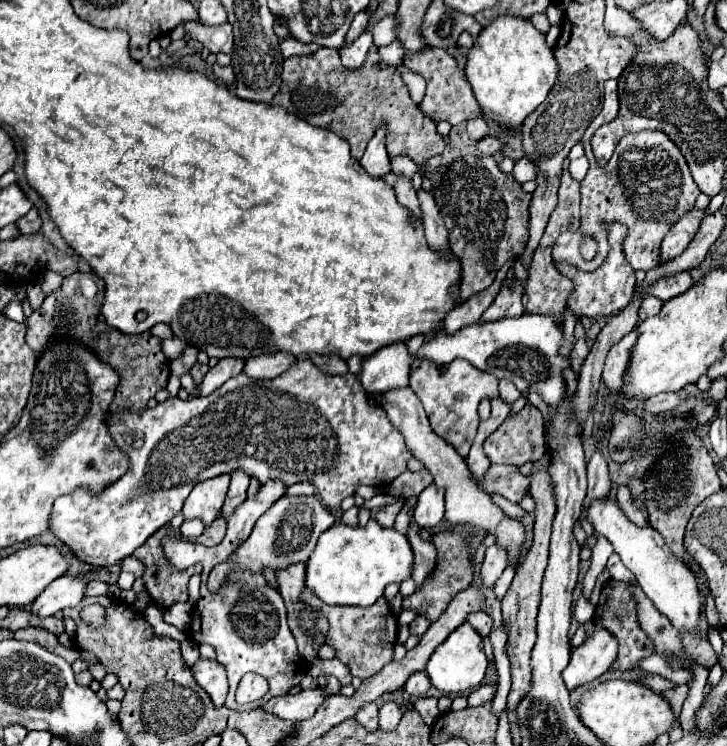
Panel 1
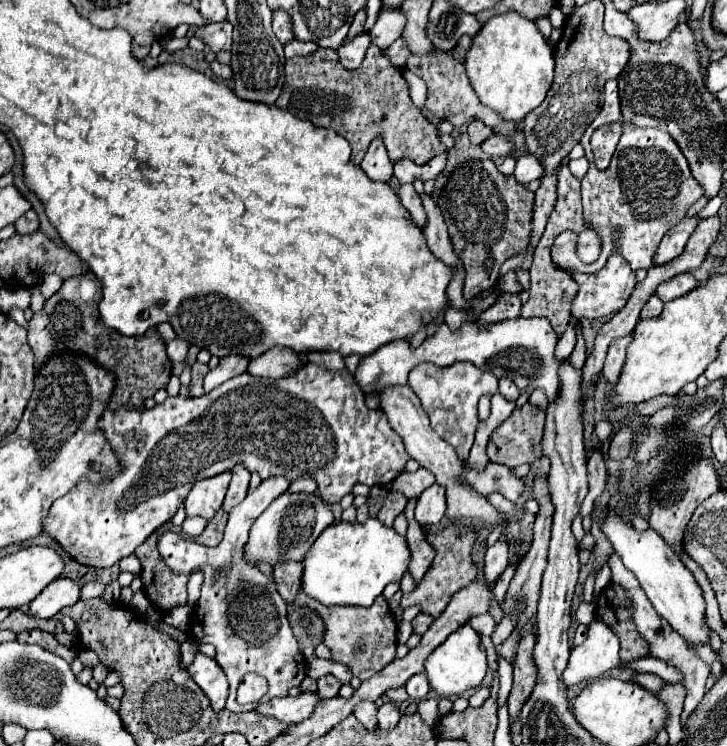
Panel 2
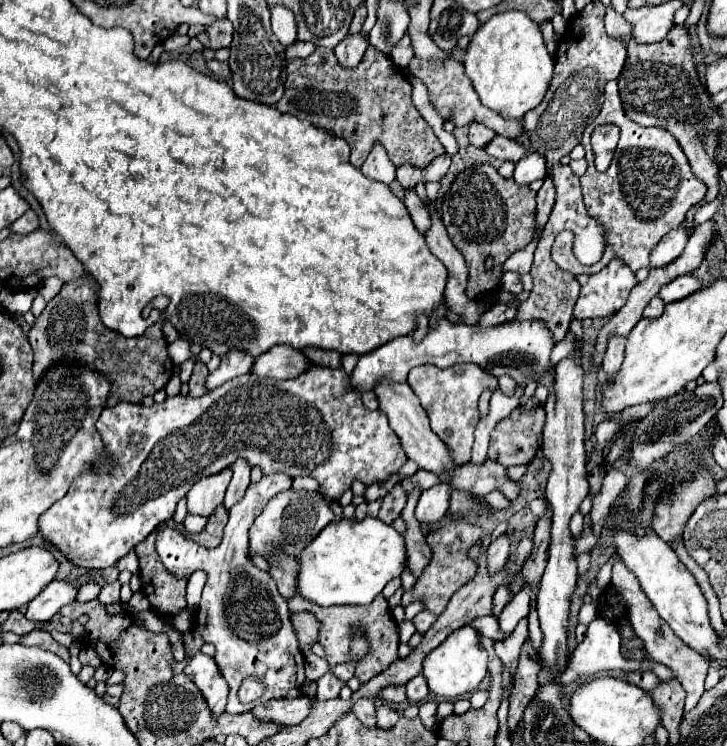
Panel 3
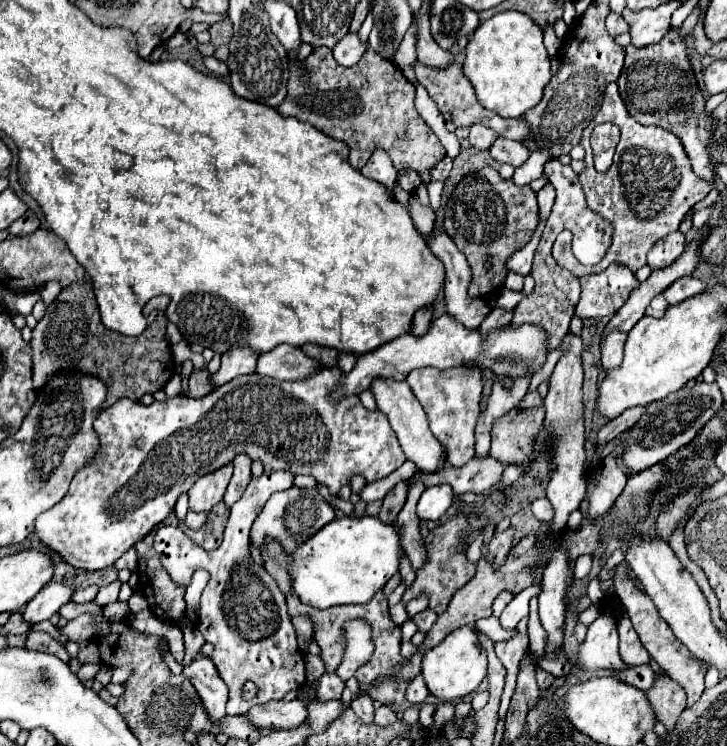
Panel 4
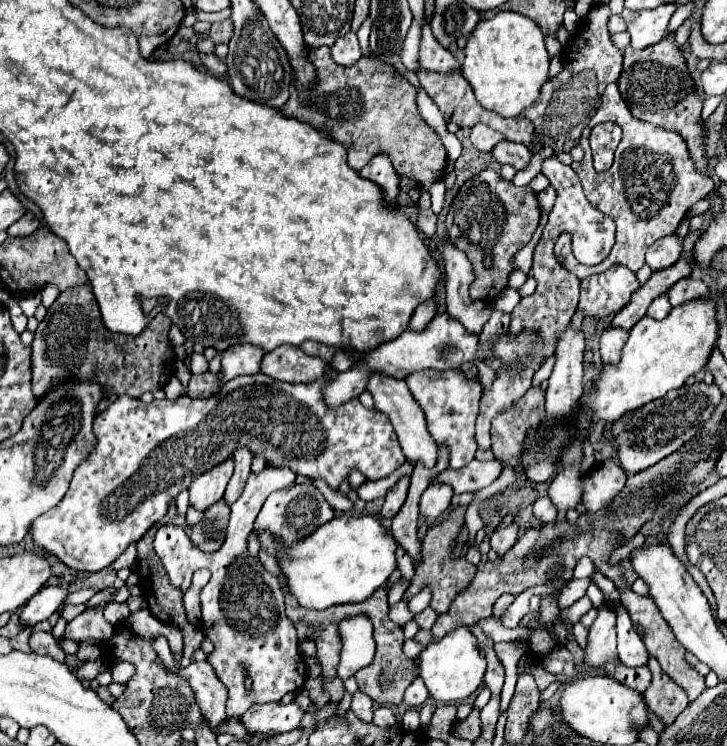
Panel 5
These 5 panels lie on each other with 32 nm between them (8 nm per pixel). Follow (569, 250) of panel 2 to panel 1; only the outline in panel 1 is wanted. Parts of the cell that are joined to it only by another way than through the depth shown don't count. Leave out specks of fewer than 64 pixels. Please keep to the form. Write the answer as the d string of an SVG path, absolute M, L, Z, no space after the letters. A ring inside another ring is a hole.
M608 80L604 84L602 112L592 120L592 124L588 126L588 130L580 140L586 150L586 158L590 160L590 170L582 180L582 226L576 232L567 231L558 236L552 250L552 258L554 262L566 262L584 272L598 270L610 250L608 232L600 224L618 222L628 230L622 242L622 252L626 260L632 264L634 270L648 272L658 266L656 252L660 250L660 240L668 234L672 224L676 224L690 208L694 208L700 188L690 176L686 158L662 130L626 132L612 156L612 164L600 168L592 154L592 134L602 124L608 124L614 118L618 118L618 90L616 90L616 80ZM582 234L590 234L598 242L598 254L590 262L580 256Z

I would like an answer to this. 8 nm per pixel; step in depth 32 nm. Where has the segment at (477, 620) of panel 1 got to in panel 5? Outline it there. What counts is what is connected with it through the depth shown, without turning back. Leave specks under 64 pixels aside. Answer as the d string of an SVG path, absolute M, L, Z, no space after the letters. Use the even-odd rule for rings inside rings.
M490 616L488 620L482 620L480 622L482 630L494 640L494 642L512 642L512 640L518 640L518 638L530 638L532 633L530 628L521 628L516 626L516 628L506 628L500 620L496 620L494 616Z

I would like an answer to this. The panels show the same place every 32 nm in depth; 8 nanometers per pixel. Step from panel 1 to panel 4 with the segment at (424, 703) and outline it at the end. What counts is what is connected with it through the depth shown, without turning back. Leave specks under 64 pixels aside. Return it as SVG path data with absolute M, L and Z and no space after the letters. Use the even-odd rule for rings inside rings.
M422 704L419 709L419 721L422 726L426 729L432 726L434 720L434 706L430 706L430 704Z

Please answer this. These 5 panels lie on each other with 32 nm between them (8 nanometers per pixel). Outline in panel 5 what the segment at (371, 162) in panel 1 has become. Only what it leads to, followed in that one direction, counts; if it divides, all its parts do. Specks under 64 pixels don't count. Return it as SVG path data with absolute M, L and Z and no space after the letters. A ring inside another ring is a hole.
M374 156L372 162L368 162L358 174L380 186L384 194L384 204L388 208L400 208L398 204L400 178L396 176L396 170L392 168L392 162L388 160L388 156Z

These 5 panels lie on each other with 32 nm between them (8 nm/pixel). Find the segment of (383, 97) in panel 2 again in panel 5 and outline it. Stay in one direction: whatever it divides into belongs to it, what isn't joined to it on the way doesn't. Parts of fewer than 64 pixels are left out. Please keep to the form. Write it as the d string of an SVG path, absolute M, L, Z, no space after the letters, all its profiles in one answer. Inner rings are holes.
M322 46L322 48L310 50L308 58L312 60L312 64L318 70L318 84L308 88L308 90L298 90L296 84L292 82L290 100L282 108L282 112L286 116L292 116L296 120L312 124L318 130L328 132L336 142L344 144L344 148L348 152L348 166L350 168L360 170L376 154L386 154L392 160L392 166L400 176L414 178L420 188L430 190L434 180L440 180L440 174L446 166L448 156L446 156L446 150L444 150L438 134L424 122L424 118L420 116L420 112L416 108L416 94L418 94L416 88L406 78L396 78L394 70L388 68L386 64L380 64L374 56L362 58L354 66L346 68L346 66L336 66L332 56L330 56L330 48Z

